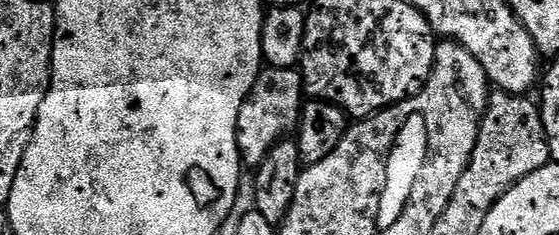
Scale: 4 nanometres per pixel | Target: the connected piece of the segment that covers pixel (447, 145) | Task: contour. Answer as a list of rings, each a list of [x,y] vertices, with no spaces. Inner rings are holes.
[[[446,40],[437,46],[433,70],[424,89],[425,101],[421,101],[421,115],[425,124],[424,135],[429,156],[425,181],[459,183],[475,151],[481,118],[485,116],[485,107],[489,104],[491,82],[475,55],[471,55],[457,42]]]

